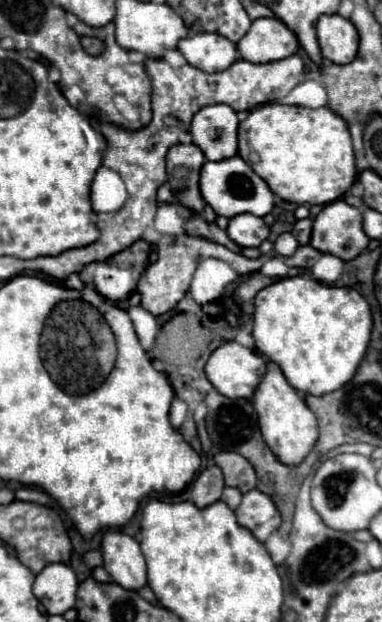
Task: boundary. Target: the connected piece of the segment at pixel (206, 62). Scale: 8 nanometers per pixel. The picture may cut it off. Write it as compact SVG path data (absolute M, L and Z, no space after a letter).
M209 32L183 38L179 42L179 52L185 56L185 60L191 66L207 74L223 72L237 60L235 44L219 34L209 34Z

